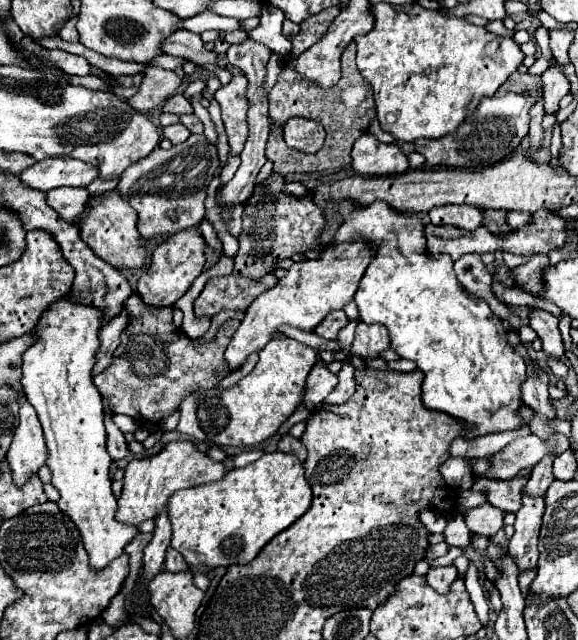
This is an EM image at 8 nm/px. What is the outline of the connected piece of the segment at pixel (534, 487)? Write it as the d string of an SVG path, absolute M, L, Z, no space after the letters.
M548 455L548 459L542 459L534 469L532 469L532 475L524 487L524 491L532 497L538 497L538 495L544 495L546 489L550 487L552 479L554 479L554 473L552 473L552 461L554 461L556 455Z

